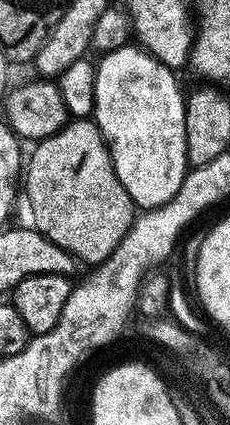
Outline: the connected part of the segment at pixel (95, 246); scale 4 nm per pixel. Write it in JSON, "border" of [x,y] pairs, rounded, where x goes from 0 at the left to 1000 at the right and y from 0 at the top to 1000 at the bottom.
{"border":[[[322,278],[243,315],[161,332],[143,348],[148,360],[126,360],[104,386],[143,534],[361,624],[448,621],[583,529],[591,482],[504,419],[443,308],[404,280]]]}

